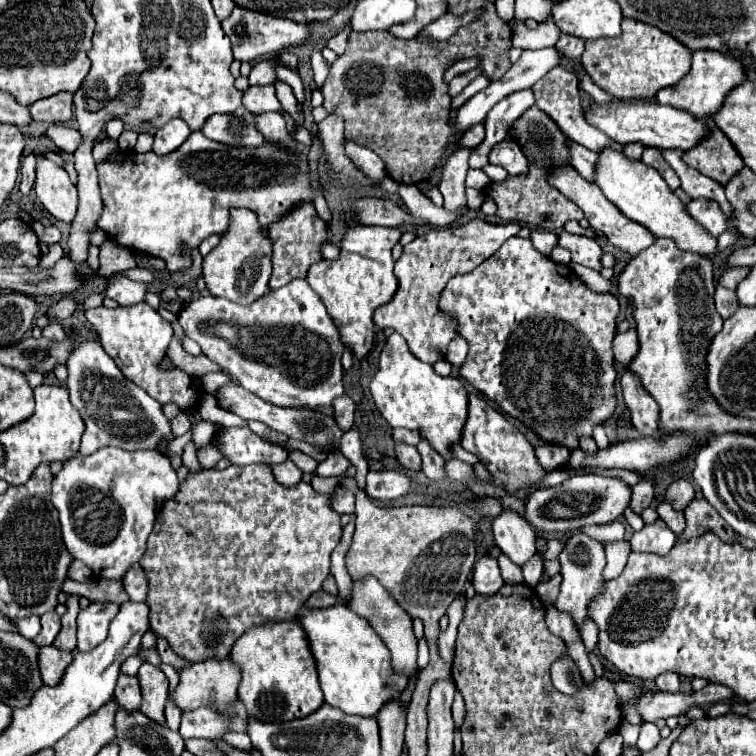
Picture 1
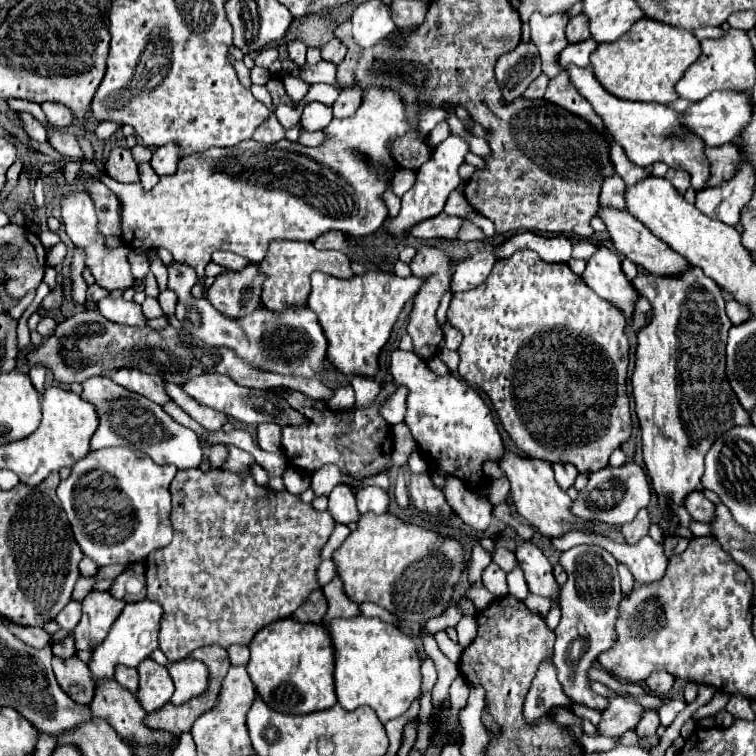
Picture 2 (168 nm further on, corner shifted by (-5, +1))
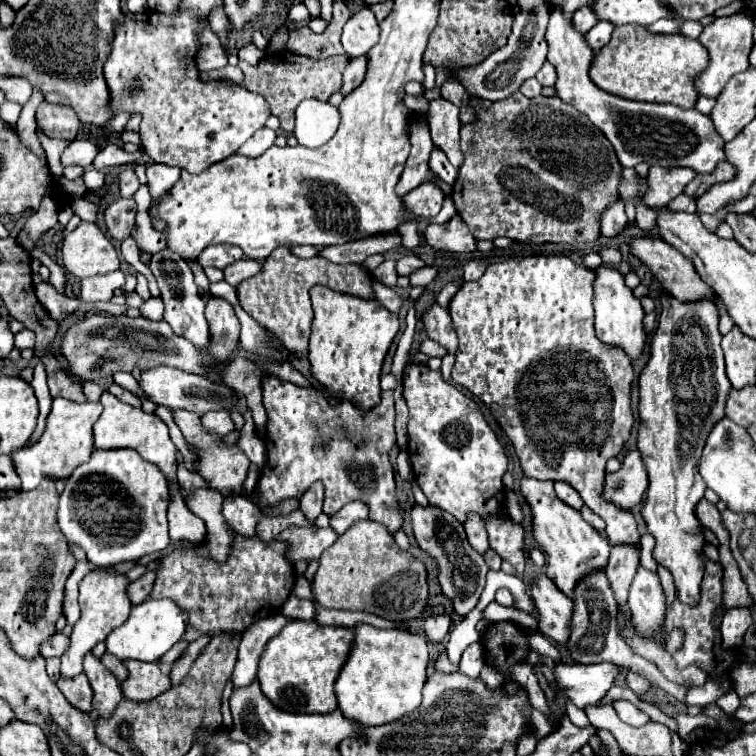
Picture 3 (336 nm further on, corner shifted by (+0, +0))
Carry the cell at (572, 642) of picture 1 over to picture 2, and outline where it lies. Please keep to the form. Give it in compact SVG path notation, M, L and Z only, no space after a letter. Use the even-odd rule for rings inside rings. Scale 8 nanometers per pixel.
M610 698L608 710L602 714L600 724L596 726L600 736L620 736L626 730L634 730L640 720L642 708L624 698Z

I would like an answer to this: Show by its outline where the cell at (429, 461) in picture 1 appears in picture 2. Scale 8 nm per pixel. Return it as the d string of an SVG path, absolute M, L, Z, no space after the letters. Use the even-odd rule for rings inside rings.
M448 476L446 480L446 488L444 488L444 496L448 500L448 504L452 506L452 510L464 520L466 526L470 526L476 532L486 532L490 522L492 522L492 510L494 506L490 504L490 500L484 496L478 496L474 492L468 492L468 488L464 488L464 484L460 484L460 480Z

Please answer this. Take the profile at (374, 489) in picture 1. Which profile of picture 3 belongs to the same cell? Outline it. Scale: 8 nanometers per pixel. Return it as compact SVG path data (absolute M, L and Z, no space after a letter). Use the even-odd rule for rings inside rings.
M351 501L347 505L343 505L333 517L331 517L331 527L343 535L355 521L361 521L361 519L367 519L369 515L369 509L367 505L363 505L363 501Z

